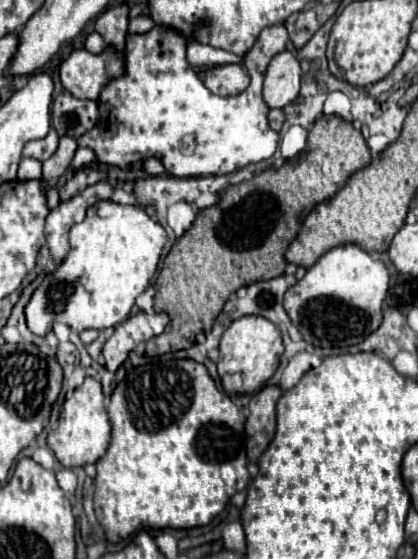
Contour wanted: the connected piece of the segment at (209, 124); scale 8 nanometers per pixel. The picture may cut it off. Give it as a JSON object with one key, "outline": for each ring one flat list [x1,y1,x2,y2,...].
{"outline":[[155,25,151,31,139,35,139,33,129,33,125,39,125,55,127,55,127,71,113,79,103,91,99,99,99,123,95,129,89,133,81,135,77,139,79,147,89,147,95,151,95,159,103,165,113,165,113,167,125,167,135,161,145,161,147,157,159,157,159,161,165,165,167,173,175,177,191,177,191,175,227,175,237,169,243,169,251,163,259,163,263,159,269,159,279,141,279,133,269,129,267,113,269,107,263,101,261,87,263,87,263,77,267,71,269,61,273,55,283,51,287,47,287,29,285,25,271,25,265,27,251,51,245,53,243,65,249,71,251,83,249,87,239,93,239,95,229,95,229,97,219,97,211,93,197,73,191,69,187,63,185,51,189,45,189,37,171,31,171,27,161,27]]}

